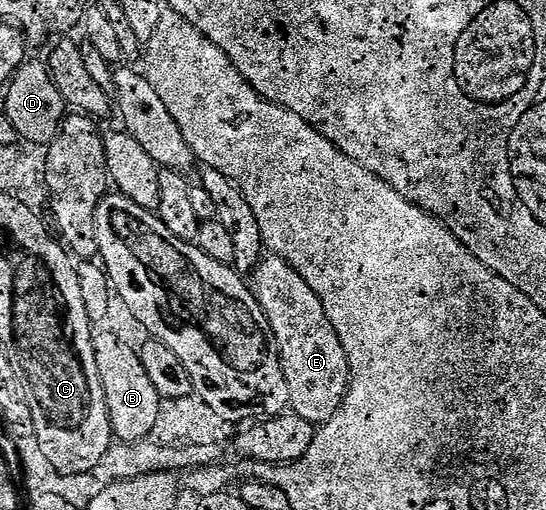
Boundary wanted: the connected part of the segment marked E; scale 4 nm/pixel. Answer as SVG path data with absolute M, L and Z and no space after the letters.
M277 256L263 257L254 267L248 285L268 320L278 346L284 380L288 384L289 409L314 423L315 427L325 426L332 416L336 416L346 399L350 365L344 344L340 344L340 336L336 336L336 328L332 328L328 312L324 312L324 304L320 304L320 296L308 288L304 276L300 276L296 268Z

